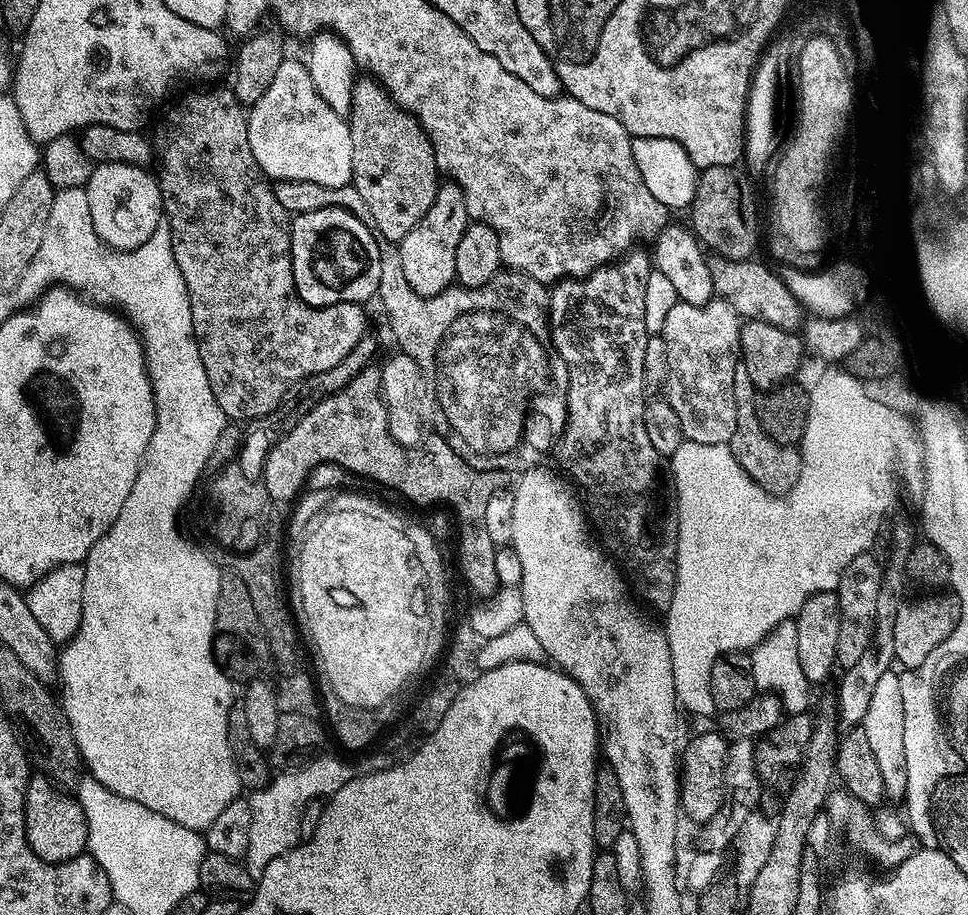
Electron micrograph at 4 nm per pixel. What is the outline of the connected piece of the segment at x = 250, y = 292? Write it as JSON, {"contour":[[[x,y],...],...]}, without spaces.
{"contour":[[[212,86],[207,90],[196,90],[193,96],[185,98],[181,104],[176,104],[168,112],[168,117],[160,124],[160,129],[156,132],[156,140],[154,136],[154,152],[158,157],[158,164],[160,160],[161,172],[158,172],[158,183],[160,185],[160,202],[162,205],[163,219],[170,226],[170,234],[172,235],[172,245],[174,246],[174,262],[178,262],[178,270],[182,270],[182,278],[186,282],[186,290],[190,298],[190,314],[192,315],[192,329],[196,335],[198,342],[198,354],[202,358],[202,366],[206,366],[206,378],[210,378],[210,390],[214,390],[214,398],[218,398],[218,406],[222,406],[225,417],[232,422],[251,422],[260,419],[261,416],[268,416],[270,413],[276,411],[279,404],[285,403],[286,397],[284,395],[291,393],[300,383],[306,378],[310,378],[314,374],[322,374],[326,370],[330,370],[334,366],[338,366],[338,362],[342,362],[342,358],[346,358],[346,354],[350,354],[350,350],[354,350],[354,346],[358,346],[358,342],[363,338],[364,333],[369,331],[370,324],[368,324],[368,316],[363,311],[365,310],[359,304],[335,304],[334,306],[326,306],[325,308],[312,308],[306,302],[302,302],[302,298],[296,293],[294,286],[294,270],[292,269],[292,222],[290,214],[282,206],[282,202],[278,202],[278,198],[272,193],[272,187],[269,181],[265,179],[260,171],[260,167],[256,165],[256,160],[252,156],[250,150],[250,138],[248,137],[248,118],[246,115],[245,105],[241,104],[240,100],[231,87],[216,88],[220,86]]]}

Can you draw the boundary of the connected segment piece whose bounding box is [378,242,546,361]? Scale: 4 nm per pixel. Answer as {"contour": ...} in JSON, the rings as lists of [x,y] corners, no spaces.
{"contour":[[[384,242],[380,245],[380,261],[382,262],[382,274],[378,277],[378,301],[384,307],[384,312],[388,315],[388,332],[394,344],[403,355],[417,361],[424,352],[425,346],[432,343],[432,336],[440,336],[444,328],[448,327],[448,320],[452,320],[452,312],[468,312],[468,308],[496,308],[496,304],[504,304],[504,312],[509,312],[517,320],[521,317],[526,320],[530,316],[534,318],[546,318],[546,288],[538,280],[531,280],[525,272],[515,270],[501,270],[496,273],[494,279],[486,282],[486,286],[481,288],[462,288],[453,286],[447,288],[442,294],[437,296],[420,296],[414,290],[410,290],[410,286],[406,282],[406,278],[402,274],[402,262],[400,261],[400,253],[397,245],[392,242]]]}

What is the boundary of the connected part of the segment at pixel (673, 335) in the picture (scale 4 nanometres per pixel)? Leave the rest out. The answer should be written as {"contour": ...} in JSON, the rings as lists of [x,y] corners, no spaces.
{"contour":[[[719,298],[702,306],[678,302],[666,314],[666,322],[662,322],[658,338],[664,343],[666,395],[674,414],[678,414],[685,440],[731,445],[734,426],[738,426],[734,374],[741,323],[741,316]]]}

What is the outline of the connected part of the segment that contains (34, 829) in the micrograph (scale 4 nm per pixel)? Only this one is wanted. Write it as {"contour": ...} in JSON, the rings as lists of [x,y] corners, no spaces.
{"contour":[[[32,774],[28,777],[28,789],[24,803],[24,825],[30,850],[34,850],[34,854],[38,854],[38,858],[42,858],[47,864],[61,864],[67,860],[73,860],[75,856],[85,855],[88,846],[88,823],[83,806],[75,795],[54,786],[52,781],[43,774]]]}

